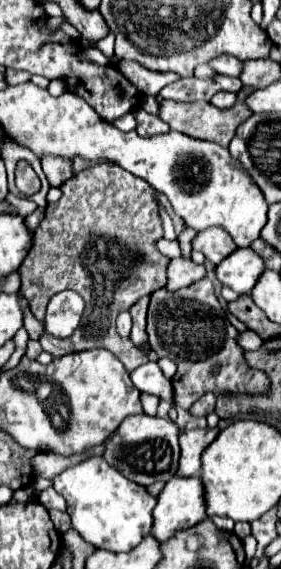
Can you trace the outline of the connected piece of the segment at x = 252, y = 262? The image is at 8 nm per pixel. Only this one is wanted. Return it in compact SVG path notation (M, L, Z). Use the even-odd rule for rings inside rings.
M238 248L216 266L216 278L238 294L250 294L262 272L262 258L250 248Z

